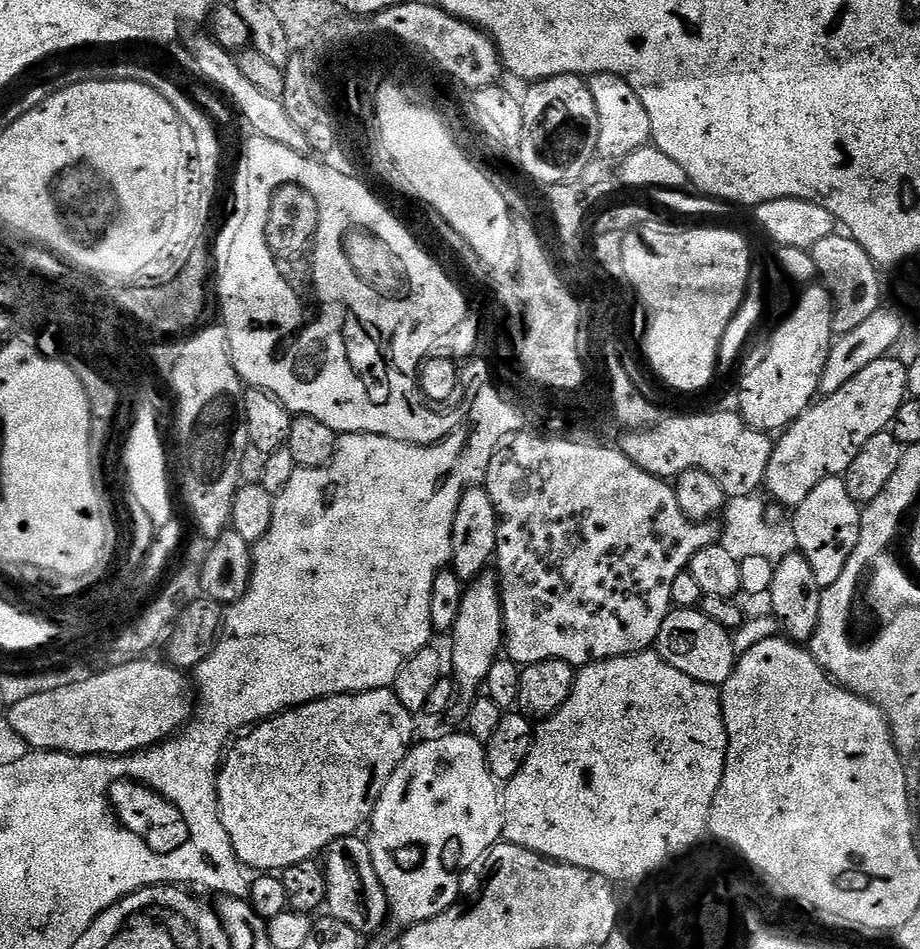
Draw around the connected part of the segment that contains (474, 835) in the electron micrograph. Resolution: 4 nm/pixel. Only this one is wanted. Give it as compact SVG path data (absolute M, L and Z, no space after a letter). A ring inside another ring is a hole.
M460 732L440 736L437 740L421 739L413 746L398 770L394 770L390 782L386 782L386 790L382 790L380 801L372 812L372 833L367 833L366 839L374 870L388 899L391 919L396 919L404 930L453 907L459 901L456 899L460 896L460 875L475 864L477 867L504 831L502 792L488 768L485 745Z

